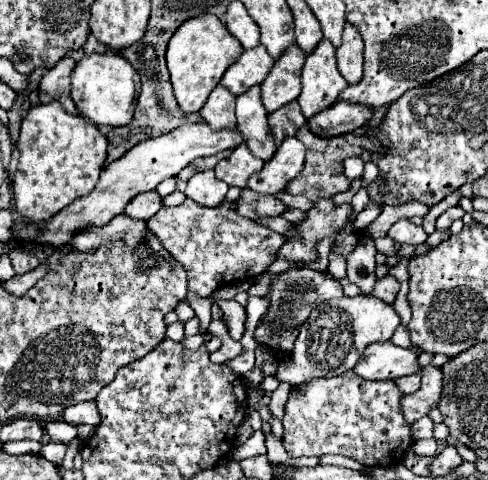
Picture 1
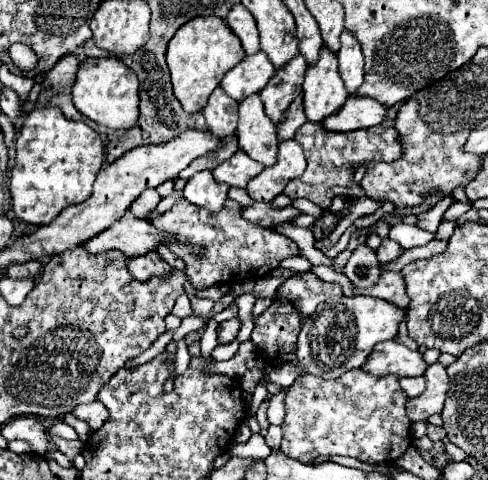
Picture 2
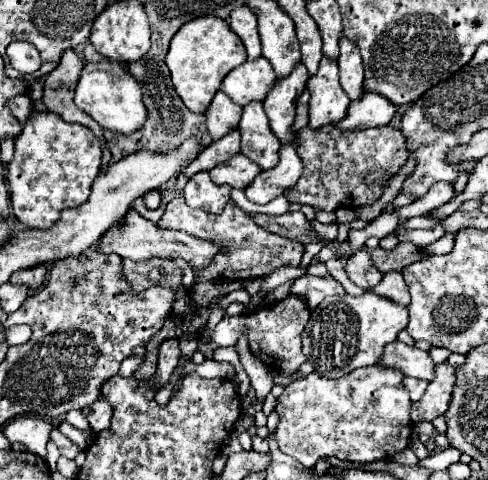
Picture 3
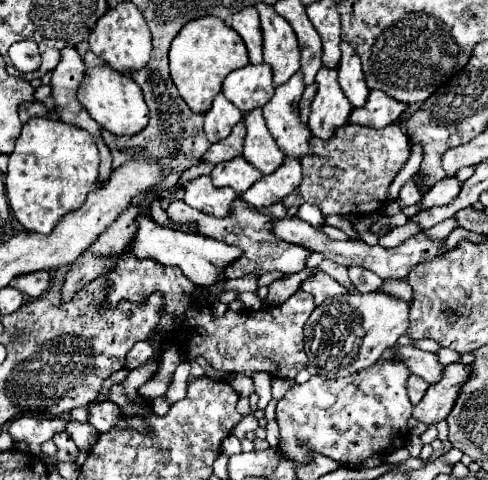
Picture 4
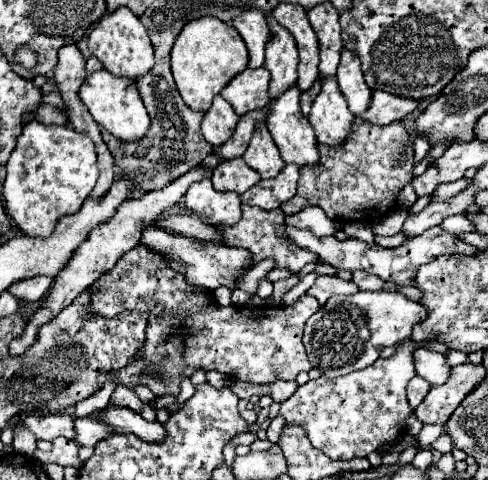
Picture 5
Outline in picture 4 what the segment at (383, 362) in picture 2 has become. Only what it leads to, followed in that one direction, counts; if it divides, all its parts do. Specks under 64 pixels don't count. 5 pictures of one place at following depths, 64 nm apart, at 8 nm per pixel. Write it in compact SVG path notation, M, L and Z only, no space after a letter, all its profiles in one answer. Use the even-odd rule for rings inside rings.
M400 346L394 358L402 358L412 374L422 376L428 384L436 384L442 378L444 366L438 362L438 356L432 352L418 350L416 346Z

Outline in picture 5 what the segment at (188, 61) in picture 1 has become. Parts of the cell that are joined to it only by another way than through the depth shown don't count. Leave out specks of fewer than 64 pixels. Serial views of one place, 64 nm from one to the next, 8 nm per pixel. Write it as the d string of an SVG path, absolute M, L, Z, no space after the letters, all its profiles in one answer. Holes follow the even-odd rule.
M198 18L188 22L172 48L172 74L182 100L192 108L206 112L212 98L248 64L248 50L240 34L218 18Z

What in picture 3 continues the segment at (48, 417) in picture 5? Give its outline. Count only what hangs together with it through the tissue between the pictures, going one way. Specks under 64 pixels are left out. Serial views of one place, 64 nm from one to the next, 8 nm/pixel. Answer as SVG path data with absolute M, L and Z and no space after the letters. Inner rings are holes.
M18 416L4 426L4 434L8 436L10 442L20 442L26 446L28 452L44 458L46 456L46 442L50 440L52 426L54 424L50 420L44 420L40 416L36 416L36 418Z

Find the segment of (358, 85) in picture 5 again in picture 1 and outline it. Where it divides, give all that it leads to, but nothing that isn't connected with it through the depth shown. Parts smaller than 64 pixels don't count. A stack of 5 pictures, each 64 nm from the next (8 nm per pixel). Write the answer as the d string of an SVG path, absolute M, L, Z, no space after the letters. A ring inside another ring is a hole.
M346 24L342 34L342 46L336 50L336 56L338 56L338 70L350 86L362 80L362 62L364 62L362 48L364 44L360 32L352 24Z

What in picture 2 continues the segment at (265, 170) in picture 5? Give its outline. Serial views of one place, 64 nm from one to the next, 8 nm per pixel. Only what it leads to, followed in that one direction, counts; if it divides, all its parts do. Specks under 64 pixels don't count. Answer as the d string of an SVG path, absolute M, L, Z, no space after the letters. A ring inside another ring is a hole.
M248 96L240 102L240 120L236 130L240 148L264 166L272 166L278 156L278 134L268 120L260 96Z

